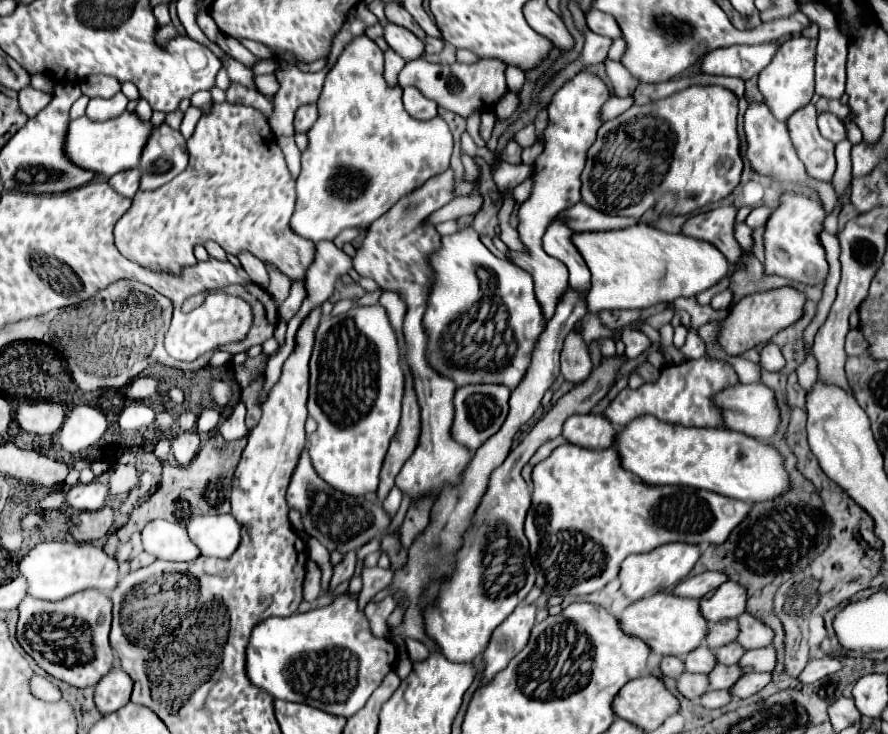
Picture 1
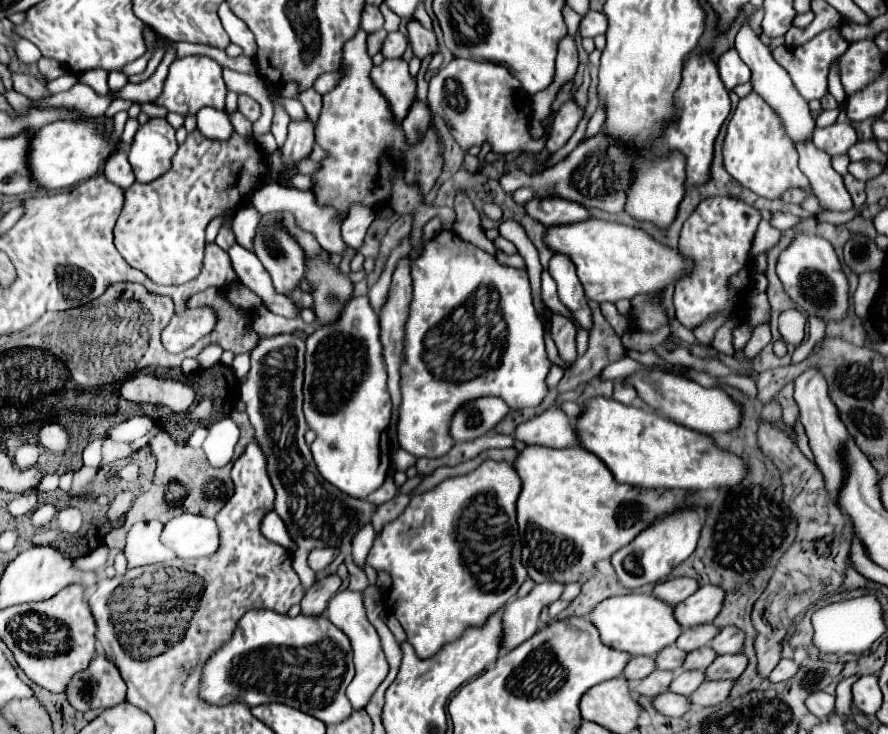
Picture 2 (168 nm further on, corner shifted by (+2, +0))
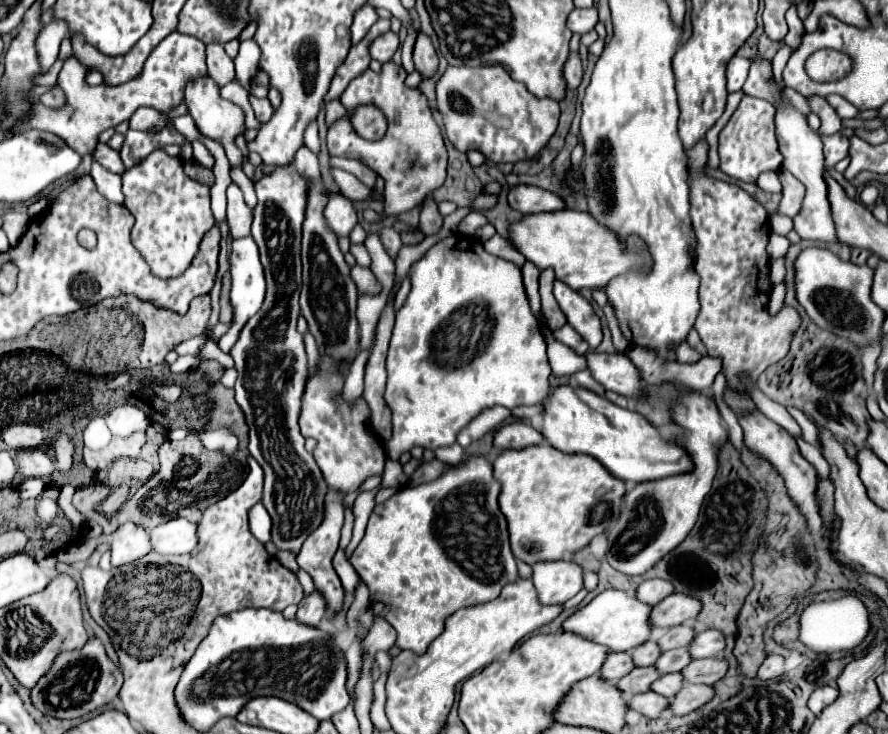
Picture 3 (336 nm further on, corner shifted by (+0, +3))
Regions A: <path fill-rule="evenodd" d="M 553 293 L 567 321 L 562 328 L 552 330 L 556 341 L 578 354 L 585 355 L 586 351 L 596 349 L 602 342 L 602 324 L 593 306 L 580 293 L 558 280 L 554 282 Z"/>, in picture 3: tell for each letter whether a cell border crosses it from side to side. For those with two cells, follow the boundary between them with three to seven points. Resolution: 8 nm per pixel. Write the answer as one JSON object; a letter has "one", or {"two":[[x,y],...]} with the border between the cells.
{"A":{"two":[[566,323],[586,342],[590,349]]}}

